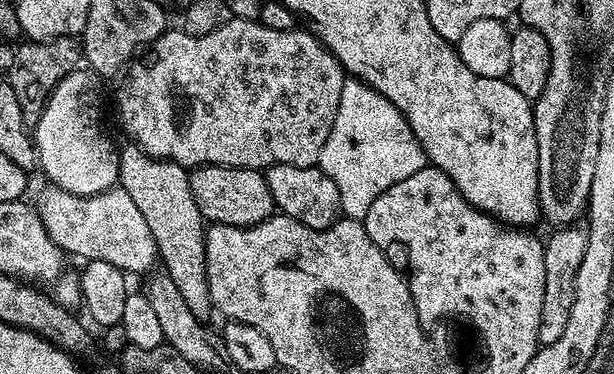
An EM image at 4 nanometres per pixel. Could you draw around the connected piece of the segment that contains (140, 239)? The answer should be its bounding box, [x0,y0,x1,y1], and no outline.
[38,185,158,276]

